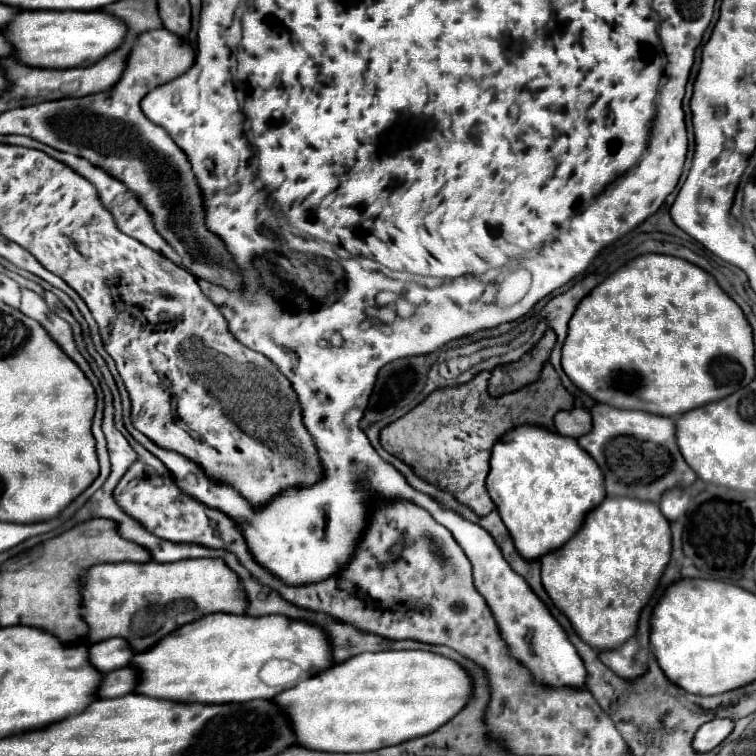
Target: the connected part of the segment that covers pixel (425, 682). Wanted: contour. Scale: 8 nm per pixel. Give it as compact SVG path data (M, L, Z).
M424 650L366 652L330 666L272 698L290 718L296 746L318 752L372 752L430 734L470 700L472 678L460 664Z

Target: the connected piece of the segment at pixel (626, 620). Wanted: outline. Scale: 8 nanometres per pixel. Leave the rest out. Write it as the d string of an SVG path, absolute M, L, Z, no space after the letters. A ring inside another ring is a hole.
M606 498L602 506L598 506L586 516L582 528L562 548L540 558L542 584L554 606L568 616L582 642L600 652L618 650L636 634L640 612L658 588L660 578L670 562L670 552L670 524L662 516L658 504L638 502L630 498Z

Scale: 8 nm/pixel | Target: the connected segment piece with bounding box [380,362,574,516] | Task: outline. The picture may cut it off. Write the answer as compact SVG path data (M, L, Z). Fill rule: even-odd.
M550 362L544 366L536 384L500 398L492 398L488 394L488 378L484 374L488 372L480 372L474 380L458 388L442 388L432 392L404 418L386 426L380 436L386 452L412 466L414 472L428 484L450 492L478 516L486 516L494 510L494 504L486 492L492 446L506 432L524 424L542 426L556 432L554 414L560 410L572 410L574 402Z

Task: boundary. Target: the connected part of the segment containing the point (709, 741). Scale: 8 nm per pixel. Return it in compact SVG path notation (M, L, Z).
M712 720L712 722L706 722L694 736L692 740L692 748L696 752L710 752L714 750L734 728L734 722L732 720Z

